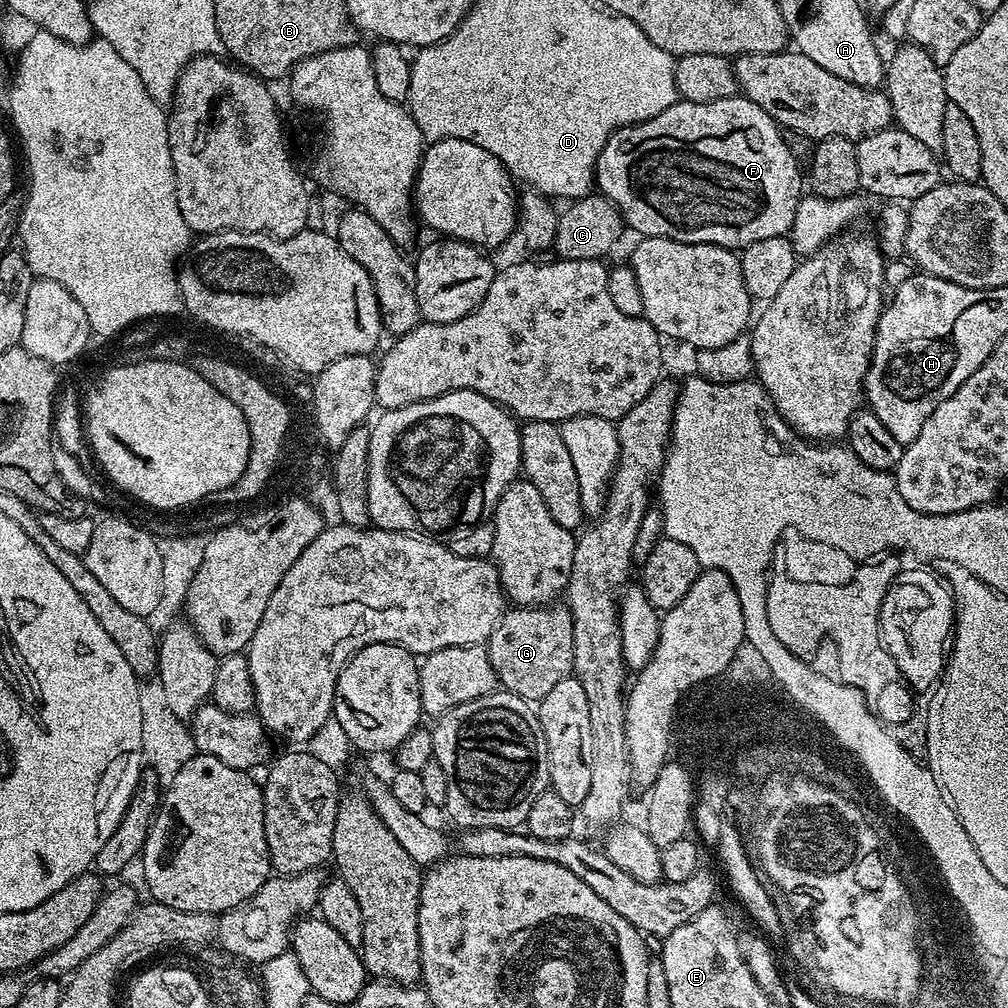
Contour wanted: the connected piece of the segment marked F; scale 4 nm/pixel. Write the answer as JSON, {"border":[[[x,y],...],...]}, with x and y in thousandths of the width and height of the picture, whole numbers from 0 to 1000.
{"border":[[[737,95],[689,103],[675,99],[636,123],[626,123],[603,138],[591,162],[590,186],[615,209],[620,223],[636,235],[665,236],[678,242],[711,242],[737,248],[756,236],[782,234],[796,197],[795,164],[780,149],[773,123]]]}

